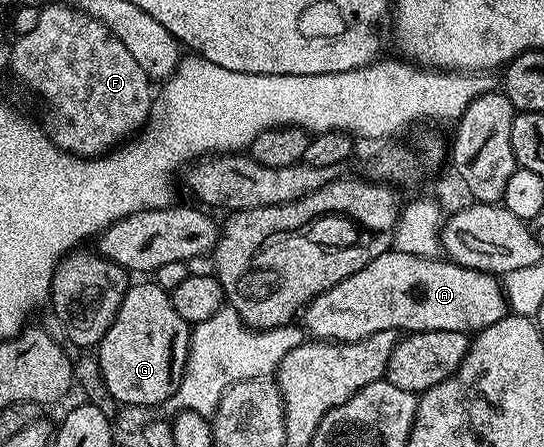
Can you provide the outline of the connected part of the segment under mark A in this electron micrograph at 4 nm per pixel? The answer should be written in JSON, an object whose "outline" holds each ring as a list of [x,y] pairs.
{"outline":[[[392,247],[377,255],[377,259],[373,259],[365,267],[361,267],[361,271],[349,275],[349,279],[341,279],[341,283],[329,287],[329,291],[312,299],[301,314],[301,325],[312,338],[321,341],[360,341],[370,333],[390,329],[407,333],[461,331],[474,335],[480,329],[508,316],[508,313],[507,294],[504,293],[500,278],[496,274],[456,265],[450,259],[401,253]]]}

